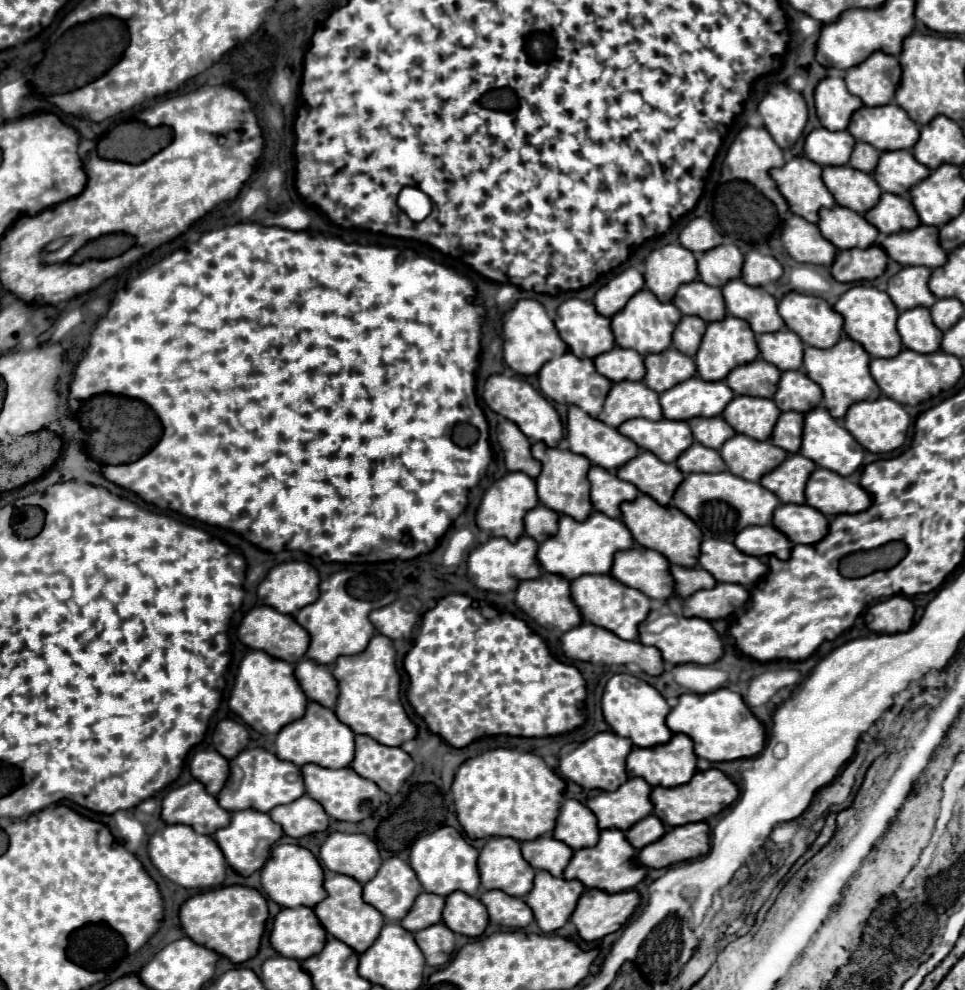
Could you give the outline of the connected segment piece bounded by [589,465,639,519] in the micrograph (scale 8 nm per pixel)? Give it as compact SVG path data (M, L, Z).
M593 465L589 471L591 481L591 501L597 511L619 519L621 503L633 501L639 495L639 489L633 483L621 481L613 471Z

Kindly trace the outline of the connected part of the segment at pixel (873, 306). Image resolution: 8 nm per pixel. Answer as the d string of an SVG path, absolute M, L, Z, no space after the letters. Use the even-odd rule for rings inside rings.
M855 285L845 295L839 297L839 301L835 303L835 311L845 317L845 333L853 341L861 343L871 357L887 357L889 359L889 357L895 357L903 349L899 331L895 327L899 311L885 291L879 291L875 287Z

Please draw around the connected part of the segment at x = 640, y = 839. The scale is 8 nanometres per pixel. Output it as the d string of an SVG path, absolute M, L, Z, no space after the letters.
M649 815L649 817L641 819L641 823L635 823L629 831L625 831L625 835L635 849L643 849L645 845L661 839L665 835L665 831L667 831L665 823L661 823L659 817Z

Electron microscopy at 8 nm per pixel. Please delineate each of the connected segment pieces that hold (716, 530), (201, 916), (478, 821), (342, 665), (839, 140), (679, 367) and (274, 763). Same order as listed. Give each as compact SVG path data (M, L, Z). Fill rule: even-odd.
M729 471L723 473L693 473L679 485L671 505L689 515L703 531L703 537L733 541L735 535L749 525L769 525L775 507L779 507L777 495L761 487L761 483L745 481Z
M231 885L231 887L217 887L205 893L197 893L189 897L179 911L181 925L195 943L201 943L219 955L229 957L233 963L243 963L259 951L261 937L265 931L265 921L269 917L265 897L251 887Z
M491 749L467 759L451 787L457 819L469 839L499 835L517 841L531 841L555 829L563 789L565 781L547 769L541 757L515 749Z
M375 635L363 653L351 657L339 657L333 669L339 681L339 701L335 707L341 723L351 727L355 733L369 735L383 745L403 745L417 735L417 725L407 717L399 699L401 675L395 667L395 647L385 635Z
M815 129L805 139L805 155L817 165L847 165L853 153L855 139L849 131Z
M669 347L663 353L647 355L645 367L647 367L647 375L643 381L647 387L651 387L657 393L667 391L669 387L681 383L681 379L691 379L697 373L693 359L677 351L675 347Z
M255 747L255 749L245 749L241 751L241 755L237 755L235 763L243 769L243 779L239 783L237 789L225 787L219 795L217 801L221 803L221 807L225 807L227 811L243 811L243 809L257 809L257 811L271 811L277 805L285 805L291 803L295 799L299 799L301 795L305 795L305 785L303 785L303 775L301 769L289 761L281 761L275 753Z

